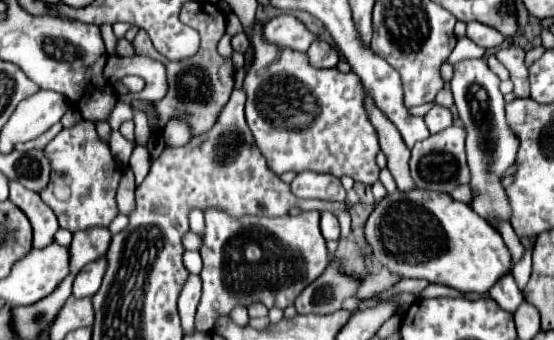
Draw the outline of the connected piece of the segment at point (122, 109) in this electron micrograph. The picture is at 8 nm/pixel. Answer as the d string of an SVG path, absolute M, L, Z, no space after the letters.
M118 101L118 103L116 103L116 107L114 107L114 111L110 113L108 123L110 123L110 127L116 131L116 129L120 129L120 125L122 125L124 121L132 121L132 119L134 119L134 113L132 113L130 103Z

